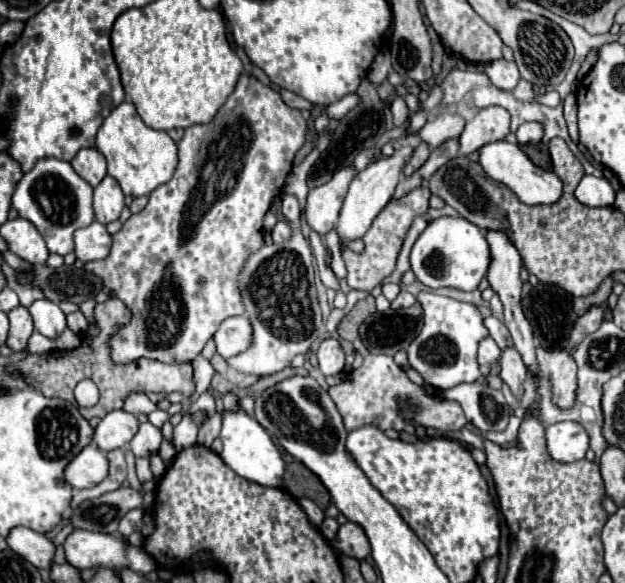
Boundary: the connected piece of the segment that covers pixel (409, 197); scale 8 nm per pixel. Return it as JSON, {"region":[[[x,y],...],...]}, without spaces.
{"region":[[[419,186],[415,190],[411,190],[409,194],[401,196],[401,198],[393,198],[385,210],[381,210],[377,214],[377,218],[373,220],[371,228],[367,230],[367,234],[363,236],[363,242],[365,242],[365,248],[363,252],[351,252],[349,248],[343,248],[341,254],[343,254],[343,260],[345,260],[345,266],[347,266],[347,284],[353,288],[353,290],[365,290],[365,292],[371,292],[375,286],[381,286],[383,280],[393,272],[395,268],[395,262],[397,262],[397,254],[403,246],[403,240],[405,240],[405,234],[409,230],[409,224],[413,222],[413,218],[425,214],[425,210],[429,208],[429,188],[427,186]]]}

